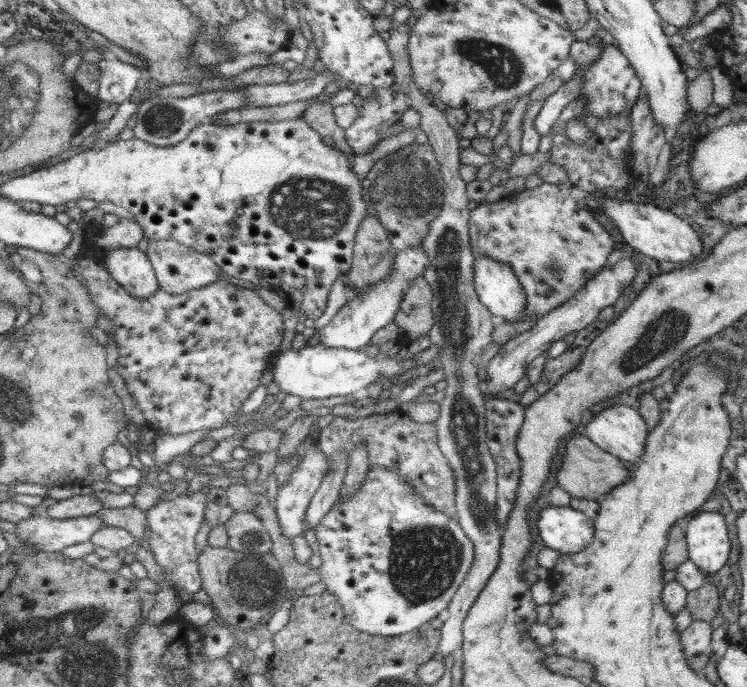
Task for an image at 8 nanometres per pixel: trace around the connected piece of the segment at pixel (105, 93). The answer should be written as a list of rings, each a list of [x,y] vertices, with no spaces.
[[[102,59],[97,62],[100,70],[100,99],[106,102],[121,104],[131,98],[134,89],[144,76],[144,72],[132,64],[118,59],[114,61]]]

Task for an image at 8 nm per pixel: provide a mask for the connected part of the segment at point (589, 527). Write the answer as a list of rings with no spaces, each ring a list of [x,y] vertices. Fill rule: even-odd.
[[[549,504],[540,511],[537,525],[544,546],[561,554],[584,550],[595,533],[593,519],[570,506]]]

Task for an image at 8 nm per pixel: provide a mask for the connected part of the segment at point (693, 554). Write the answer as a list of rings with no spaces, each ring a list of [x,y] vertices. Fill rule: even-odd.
[[[716,512],[694,515],[685,531],[688,558],[707,579],[712,579],[730,556],[730,536],[724,516]]]

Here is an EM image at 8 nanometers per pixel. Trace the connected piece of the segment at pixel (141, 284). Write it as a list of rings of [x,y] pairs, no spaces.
[[[138,248],[120,249],[106,256],[110,276],[134,298],[148,298],[159,289],[151,262]]]

